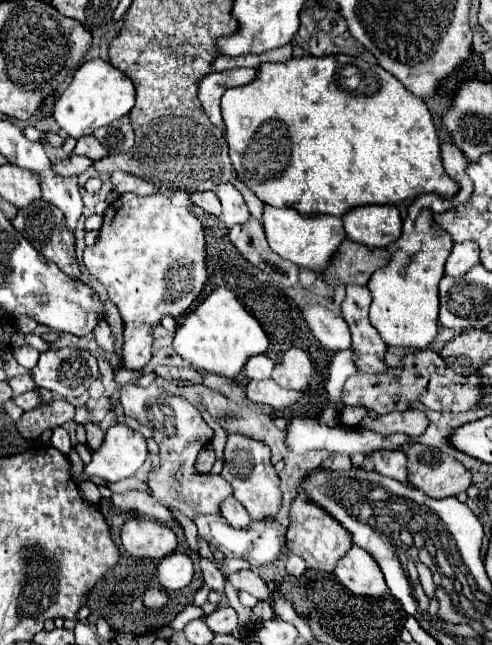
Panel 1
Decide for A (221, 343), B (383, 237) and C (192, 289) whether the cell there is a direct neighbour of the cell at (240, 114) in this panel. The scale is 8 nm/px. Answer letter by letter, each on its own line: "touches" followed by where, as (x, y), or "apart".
A: apart
B: touches (367, 205)
C: apart

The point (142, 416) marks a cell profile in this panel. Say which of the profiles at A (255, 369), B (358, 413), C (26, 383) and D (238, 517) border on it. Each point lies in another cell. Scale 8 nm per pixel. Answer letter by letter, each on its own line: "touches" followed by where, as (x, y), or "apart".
A: apart
B: apart
C: apart
D: touches (222, 501)

